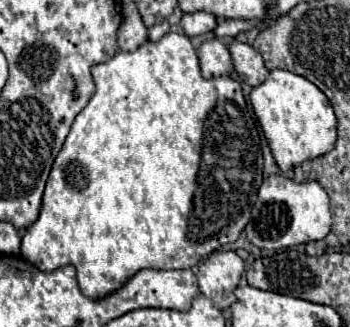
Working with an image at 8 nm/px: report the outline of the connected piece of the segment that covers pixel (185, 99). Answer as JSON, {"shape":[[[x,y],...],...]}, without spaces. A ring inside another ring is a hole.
{"shape":[[[167,33],[161,41],[143,43],[137,51],[123,53],[119,51],[111,61],[99,63],[91,69],[97,91],[87,103],[87,107],[75,117],[71,131],[65,139],[63,149],[59,151],[53,169],[49,173],[43,205],[37,221],[27,229],[21,241],[21,255],[35,265],[39,271],[55,271],[65,265],[73,265],[77,271],[77,281],[85,297],[89,299],[103,299],[117,289],[121,289],[137,271],[145,267],[153,269],[189,269],[197,265],[201,259],[217,251],[221,245],[237,241],[239,233],[251,219],[251,207],[257,199],[257,191],[263,183],[261,169],[263,169],[263,155],[259,147],[259,131],[255,127],[253,117],[245,105],[239,81],[231,77],[217,77],[217,79],[203,79],[199,71],[199,59],[195,47],[189,43],[187,35],[181,33]]]}

